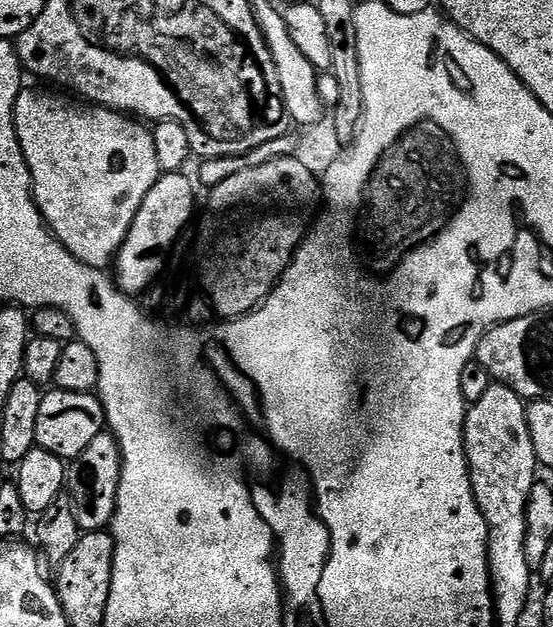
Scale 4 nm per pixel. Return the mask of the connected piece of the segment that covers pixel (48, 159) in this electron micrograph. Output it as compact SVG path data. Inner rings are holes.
M25 88L16 100L16 134L30 167L32 197L50 232L82 263L104 269L115 262L134 223L134 215L138 215L138 207L142 207L142 199L146 199L156 180L162 176L162 170L152 129L147 124L115 109L71 100L56 93L39 93L36 89Z

